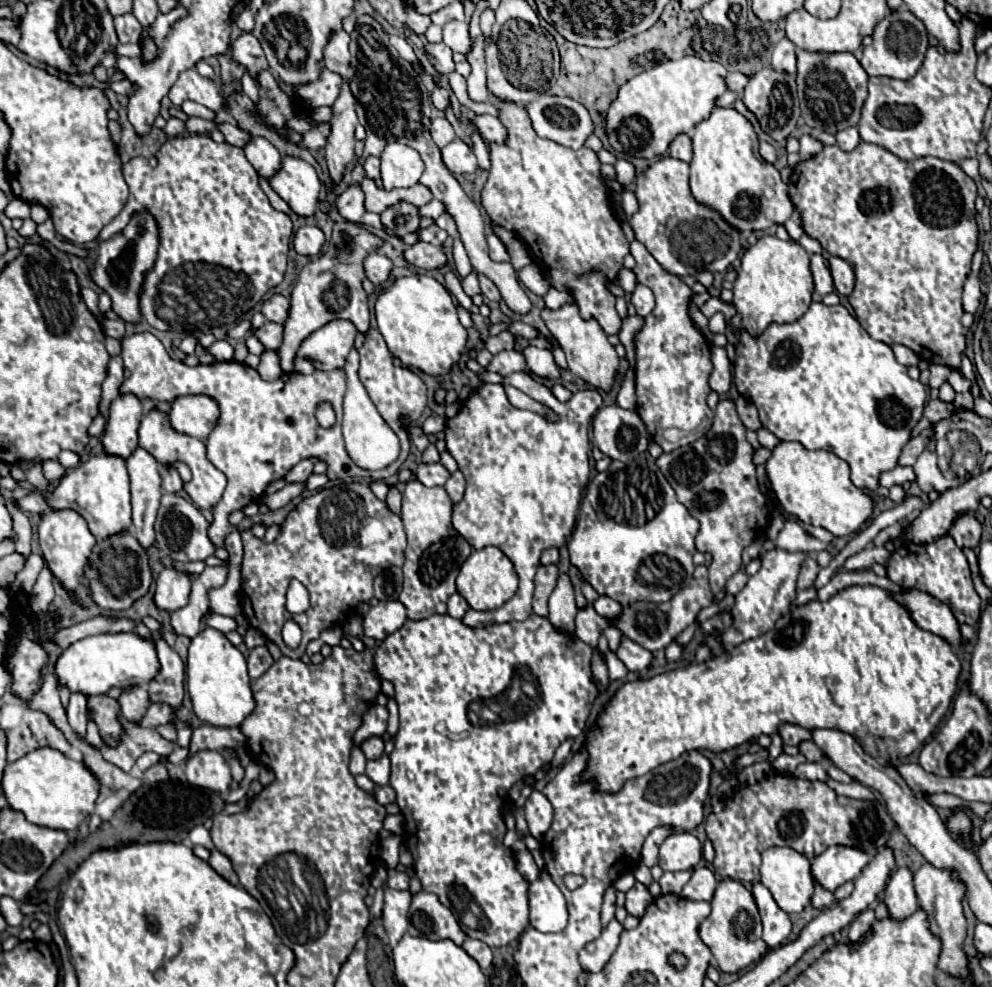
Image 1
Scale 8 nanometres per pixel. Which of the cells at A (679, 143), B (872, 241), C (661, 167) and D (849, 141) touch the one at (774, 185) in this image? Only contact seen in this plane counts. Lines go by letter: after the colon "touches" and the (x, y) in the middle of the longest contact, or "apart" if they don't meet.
A: touches (692, 147)
B: touches (789, 196)
C: touches (710, 205)
D: apart

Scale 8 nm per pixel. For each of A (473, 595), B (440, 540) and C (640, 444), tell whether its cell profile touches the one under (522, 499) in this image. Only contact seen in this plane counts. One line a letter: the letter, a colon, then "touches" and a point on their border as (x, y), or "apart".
A: touches (515, 571)
B: touches (457, 530)
C: touches (591, 425)

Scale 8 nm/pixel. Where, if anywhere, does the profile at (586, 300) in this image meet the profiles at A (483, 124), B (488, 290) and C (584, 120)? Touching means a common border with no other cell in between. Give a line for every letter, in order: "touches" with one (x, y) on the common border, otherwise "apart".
A: touches (506, 133)
B: apart
C: touches (547, 138)

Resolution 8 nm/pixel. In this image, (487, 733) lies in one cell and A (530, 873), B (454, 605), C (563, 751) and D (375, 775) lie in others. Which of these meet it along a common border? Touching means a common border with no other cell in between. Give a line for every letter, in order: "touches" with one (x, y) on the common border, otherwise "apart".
A: touches (519, 870)
B: touches (453, 617)
C: touches (560, 744)
D: touches (389, 770)

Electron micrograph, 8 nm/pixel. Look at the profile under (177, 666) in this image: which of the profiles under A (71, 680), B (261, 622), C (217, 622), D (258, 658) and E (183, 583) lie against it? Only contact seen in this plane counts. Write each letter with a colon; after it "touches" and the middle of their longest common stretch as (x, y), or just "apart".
A: touches (157, 661)
B: apart
C: apart
D: apart
E: apart

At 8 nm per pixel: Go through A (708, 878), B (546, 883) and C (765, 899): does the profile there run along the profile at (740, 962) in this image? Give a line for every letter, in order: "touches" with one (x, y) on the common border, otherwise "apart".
A: touches (715, 889)
B: apart
C: touches (760, 918)

